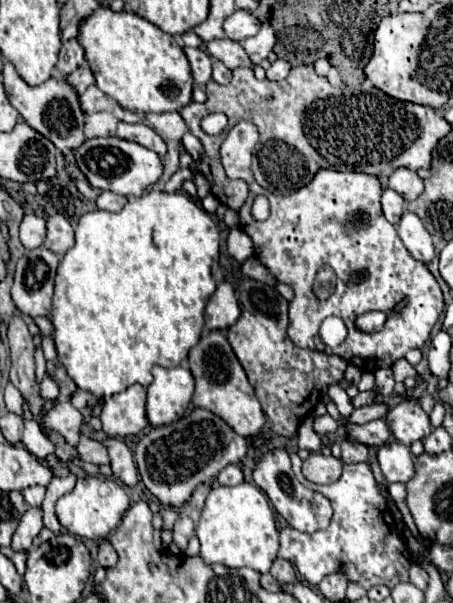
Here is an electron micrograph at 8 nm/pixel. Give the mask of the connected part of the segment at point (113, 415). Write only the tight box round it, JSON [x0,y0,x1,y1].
[102,384,146,436]

